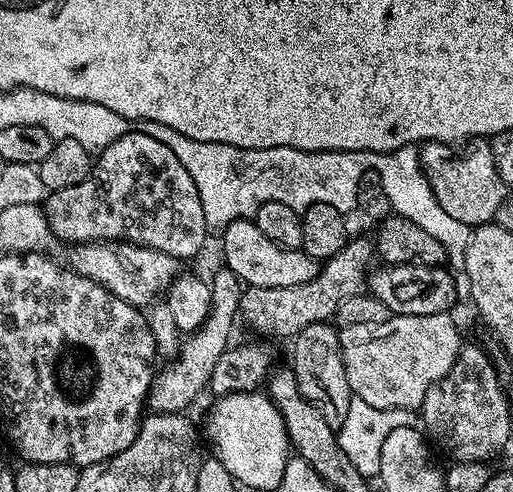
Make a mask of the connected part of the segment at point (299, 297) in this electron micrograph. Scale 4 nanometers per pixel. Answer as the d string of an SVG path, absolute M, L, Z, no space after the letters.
M349 239L346 247L329 258L317 276L302 286L245 287L240 298L239 315L256 332L265 332L268 336L294 338L306 326L331 321L335 317L338 306L342 306L346 298L361 295L365 291L366 273L369 271L368 263L371 260L374 260L374 248L369 241L367 244L364 240Z

